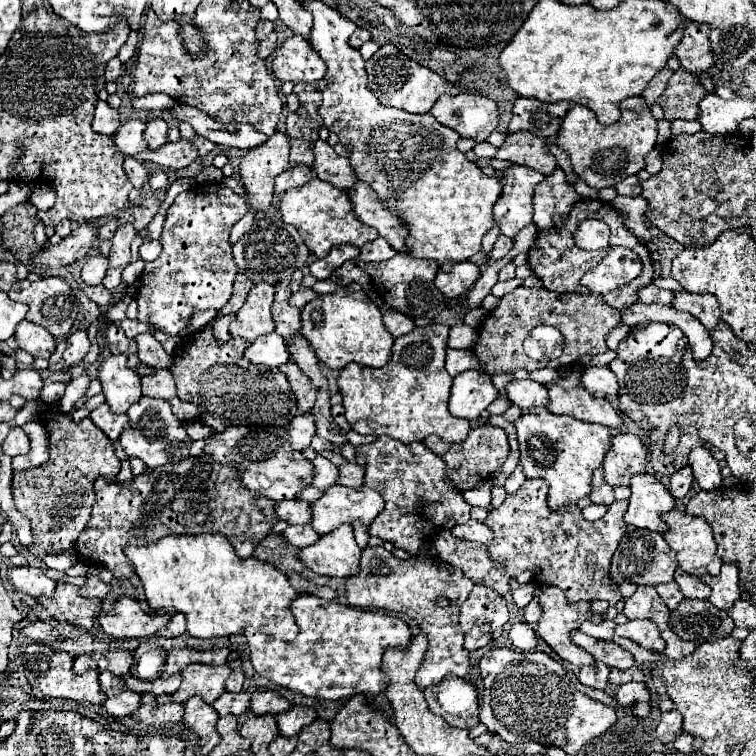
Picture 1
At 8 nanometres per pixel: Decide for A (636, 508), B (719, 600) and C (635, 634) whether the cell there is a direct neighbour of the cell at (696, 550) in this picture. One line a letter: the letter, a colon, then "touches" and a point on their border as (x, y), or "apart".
A: touches (664, 521)
B: touches (712, 574)
C: apart

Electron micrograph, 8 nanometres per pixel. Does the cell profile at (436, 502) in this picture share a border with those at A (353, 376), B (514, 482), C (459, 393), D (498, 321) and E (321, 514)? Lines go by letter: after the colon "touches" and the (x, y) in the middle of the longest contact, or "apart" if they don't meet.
A: touches (397, 439)
B: apart
C: apart
D: apart
E: touches (381, 497)

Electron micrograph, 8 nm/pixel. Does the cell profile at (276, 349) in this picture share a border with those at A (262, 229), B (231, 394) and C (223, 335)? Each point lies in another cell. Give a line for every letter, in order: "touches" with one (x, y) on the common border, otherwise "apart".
A: touches (281, 337)
B: touches (254, 363)
C: apart

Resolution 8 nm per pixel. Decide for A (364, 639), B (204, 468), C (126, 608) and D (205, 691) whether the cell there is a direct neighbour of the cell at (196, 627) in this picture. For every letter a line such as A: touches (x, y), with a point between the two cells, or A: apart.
A: touches (273, 637)
B: touches (182, 534)
C: touches (163, 610)
D: apart

